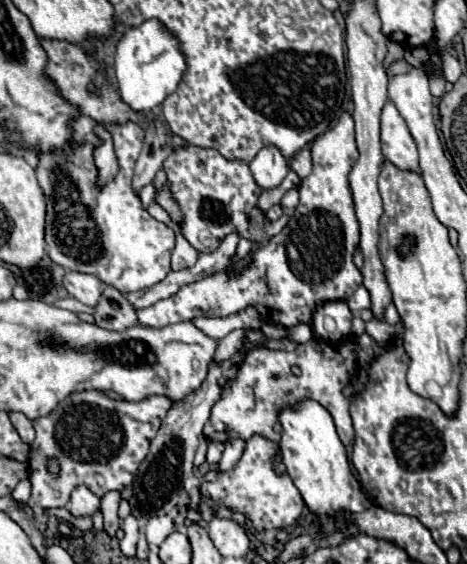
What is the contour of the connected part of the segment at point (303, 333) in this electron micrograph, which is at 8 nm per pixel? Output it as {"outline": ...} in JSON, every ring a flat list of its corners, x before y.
{"outline":[[302,323,302,325,296,325,294,329,288,329,288,337,296,343,308,343,312,339,312,331,306,323]]}

